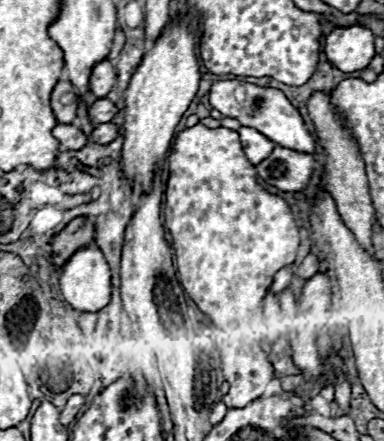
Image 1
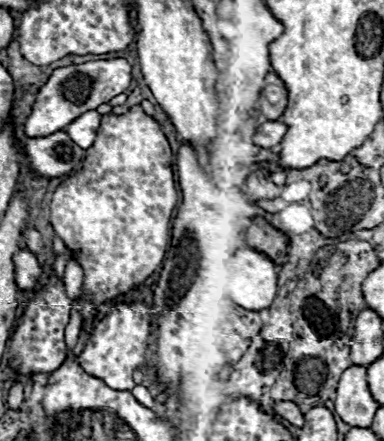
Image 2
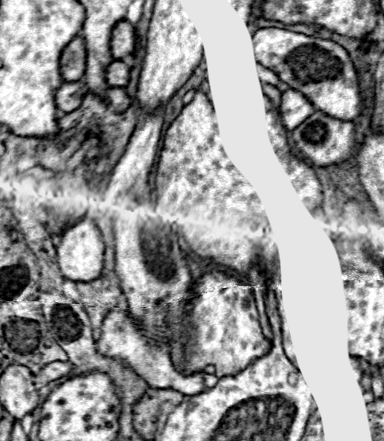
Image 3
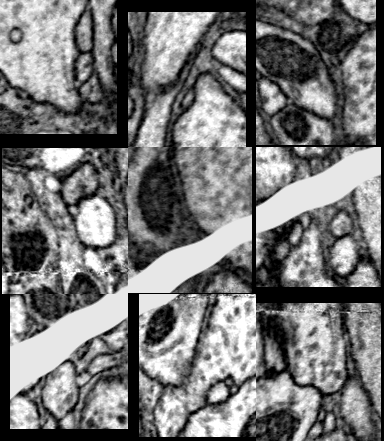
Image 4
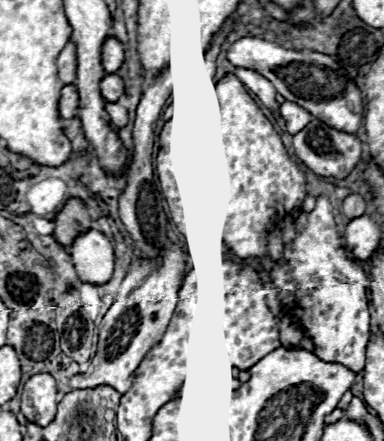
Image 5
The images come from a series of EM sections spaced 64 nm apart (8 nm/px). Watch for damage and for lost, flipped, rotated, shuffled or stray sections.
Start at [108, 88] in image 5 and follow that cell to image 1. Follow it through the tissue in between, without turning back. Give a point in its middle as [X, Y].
[102, 110]

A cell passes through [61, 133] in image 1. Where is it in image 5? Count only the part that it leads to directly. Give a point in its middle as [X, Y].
[68, 102]

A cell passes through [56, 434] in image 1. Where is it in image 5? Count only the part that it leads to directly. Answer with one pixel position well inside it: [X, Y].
[40, 401]

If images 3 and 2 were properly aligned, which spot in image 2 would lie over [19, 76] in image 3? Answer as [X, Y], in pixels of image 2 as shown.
[319, 116]

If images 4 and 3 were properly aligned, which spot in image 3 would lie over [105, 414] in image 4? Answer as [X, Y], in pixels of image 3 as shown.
[73, 418]

